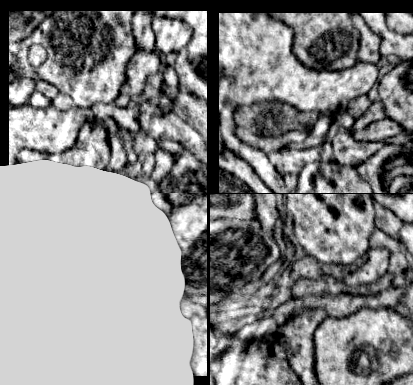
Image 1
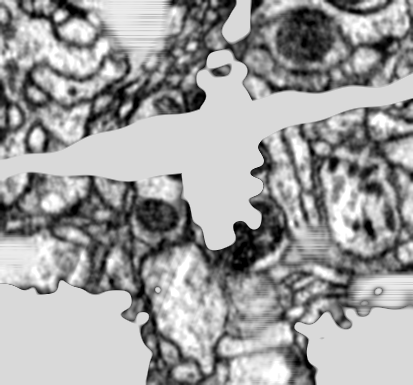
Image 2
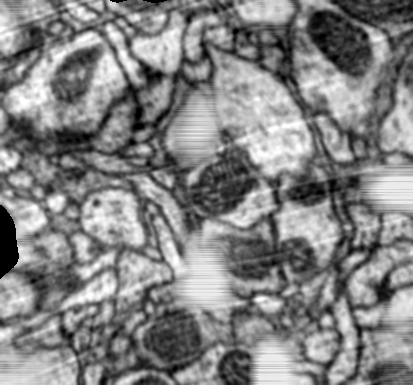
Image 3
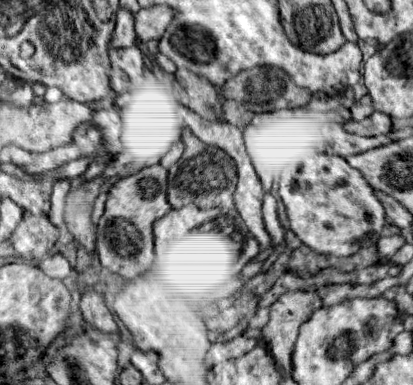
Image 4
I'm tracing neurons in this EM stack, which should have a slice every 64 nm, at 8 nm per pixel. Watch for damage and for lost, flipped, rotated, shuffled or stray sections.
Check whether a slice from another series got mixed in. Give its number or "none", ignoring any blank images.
none

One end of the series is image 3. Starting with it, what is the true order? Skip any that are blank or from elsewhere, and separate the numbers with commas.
3, 2, 4, 1

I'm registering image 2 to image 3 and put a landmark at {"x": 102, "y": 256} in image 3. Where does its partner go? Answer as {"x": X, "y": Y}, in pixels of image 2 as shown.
{"x": 377, "y": 160}

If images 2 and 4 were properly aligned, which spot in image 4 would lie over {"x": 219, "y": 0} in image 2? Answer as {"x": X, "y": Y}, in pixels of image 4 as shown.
{"x": 173, "y": 51}

